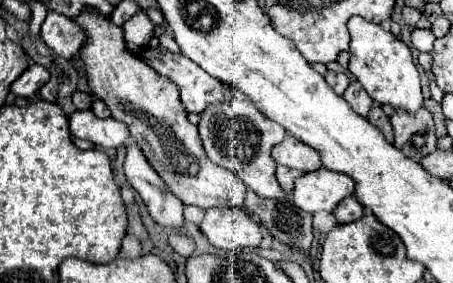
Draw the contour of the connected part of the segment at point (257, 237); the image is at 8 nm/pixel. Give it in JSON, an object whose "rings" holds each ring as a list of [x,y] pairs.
{"rings":[[[210,208],[204,214],[200,230],[214,248],[228,252],[258,248],[262,240],[262,228],[236,208]]]}

